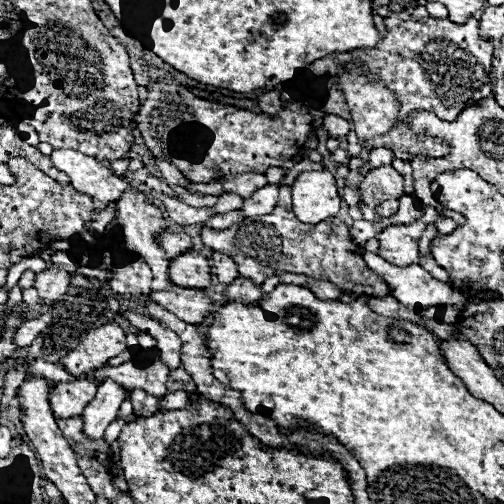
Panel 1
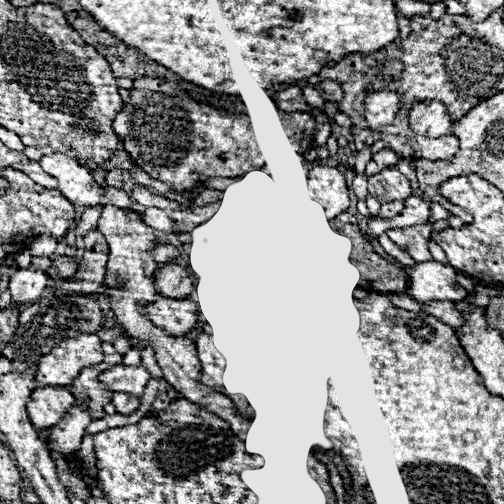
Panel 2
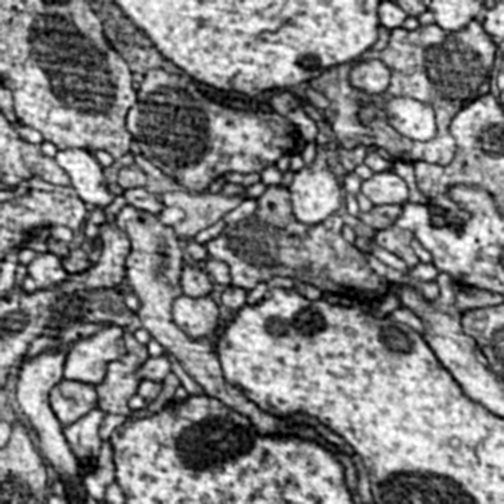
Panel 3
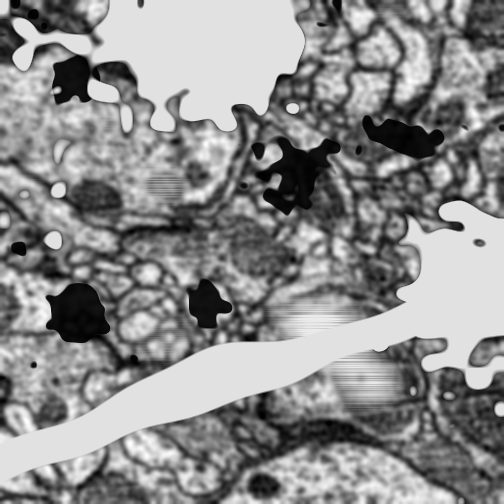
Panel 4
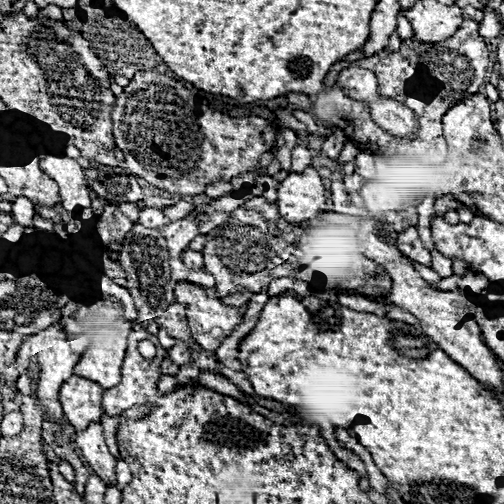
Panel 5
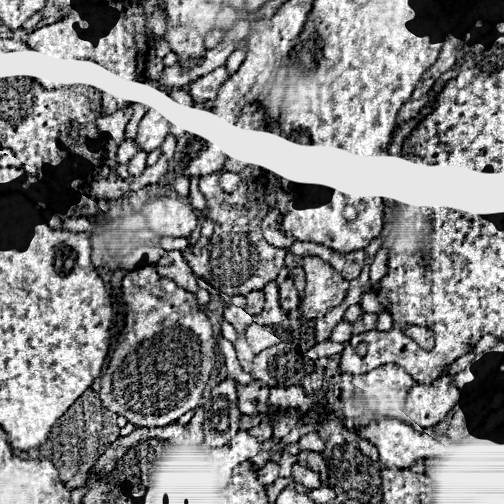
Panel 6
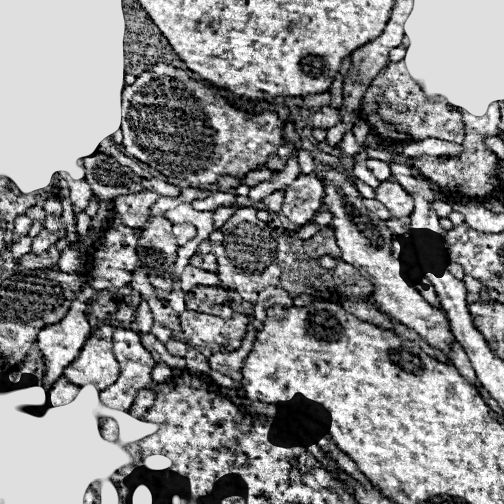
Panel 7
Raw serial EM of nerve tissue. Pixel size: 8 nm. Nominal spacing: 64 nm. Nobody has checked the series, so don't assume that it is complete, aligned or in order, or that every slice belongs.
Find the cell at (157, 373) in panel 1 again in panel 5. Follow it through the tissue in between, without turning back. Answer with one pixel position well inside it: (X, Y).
(180, 353)

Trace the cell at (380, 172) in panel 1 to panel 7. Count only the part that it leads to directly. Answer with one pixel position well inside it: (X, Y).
(398, 202)

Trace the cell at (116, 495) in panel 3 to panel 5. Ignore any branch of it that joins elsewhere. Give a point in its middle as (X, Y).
(123, 473)

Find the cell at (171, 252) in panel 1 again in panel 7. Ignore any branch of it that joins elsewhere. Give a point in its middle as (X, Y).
(206, 262)

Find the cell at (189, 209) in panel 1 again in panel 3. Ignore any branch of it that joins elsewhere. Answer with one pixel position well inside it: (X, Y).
(172, 215)

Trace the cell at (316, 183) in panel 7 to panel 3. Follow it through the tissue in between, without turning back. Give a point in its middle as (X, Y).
(315, 195)

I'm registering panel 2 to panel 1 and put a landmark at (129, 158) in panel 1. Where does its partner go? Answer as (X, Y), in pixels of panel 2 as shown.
(114, 162)

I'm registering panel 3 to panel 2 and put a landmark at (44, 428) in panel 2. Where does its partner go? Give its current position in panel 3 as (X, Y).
(67, 421)

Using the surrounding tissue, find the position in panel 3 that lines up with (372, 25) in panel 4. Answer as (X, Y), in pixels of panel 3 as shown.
(71, 429)

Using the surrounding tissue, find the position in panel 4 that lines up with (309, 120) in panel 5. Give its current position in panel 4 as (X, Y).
(239, 432)

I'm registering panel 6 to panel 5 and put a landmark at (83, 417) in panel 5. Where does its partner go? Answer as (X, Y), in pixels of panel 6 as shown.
(442, 396)

